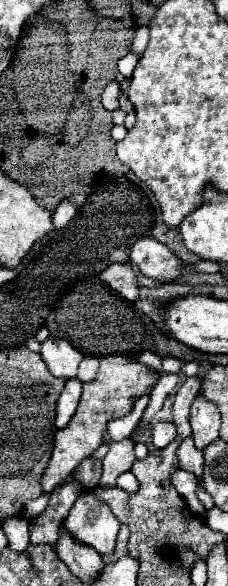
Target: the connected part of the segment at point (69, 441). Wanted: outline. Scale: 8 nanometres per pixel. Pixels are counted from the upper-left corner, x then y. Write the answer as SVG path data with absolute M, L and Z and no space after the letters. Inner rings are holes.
M137 354L103 356L101 368L99 368L95 380L91 380L83 386L83 396L79 400L75 416L63 430L59 430L55 434L55 450L53 450L51 462L43 474L43 482L41 482L43 492L49 494L55 486L63 484L67 480L67 476L75 470L75 466L83 458L89 458L103 444L103 434L107 432L107 422L131 414L135 400L139 400L145 394L151 394L157 380L159 380L157 370L151 370L147 364L143 364ZM131 366L135 366L135 368L131 370Z

